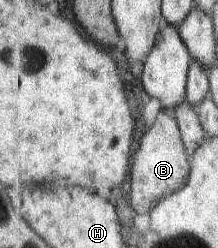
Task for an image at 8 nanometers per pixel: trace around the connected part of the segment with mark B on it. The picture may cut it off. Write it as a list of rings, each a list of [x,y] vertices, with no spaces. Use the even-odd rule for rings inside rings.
[[[164,110],[156,125],[153,125],[141,138],[140,148],[133,155],[132,201],[140,214],[151,211],[168,196],[183,190],[193,173],[192,156],[186,145],[183,129],[171,110]]]

